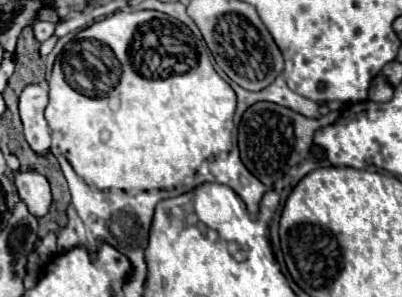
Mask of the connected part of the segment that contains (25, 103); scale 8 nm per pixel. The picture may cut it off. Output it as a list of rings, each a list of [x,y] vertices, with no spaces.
[[[27,85],[19,95],[19,113],[25,127],[25,137],[31,149],[39,155],[49,153],[51,133],[43,117],[47,107],[47,89],[41,85]]]

